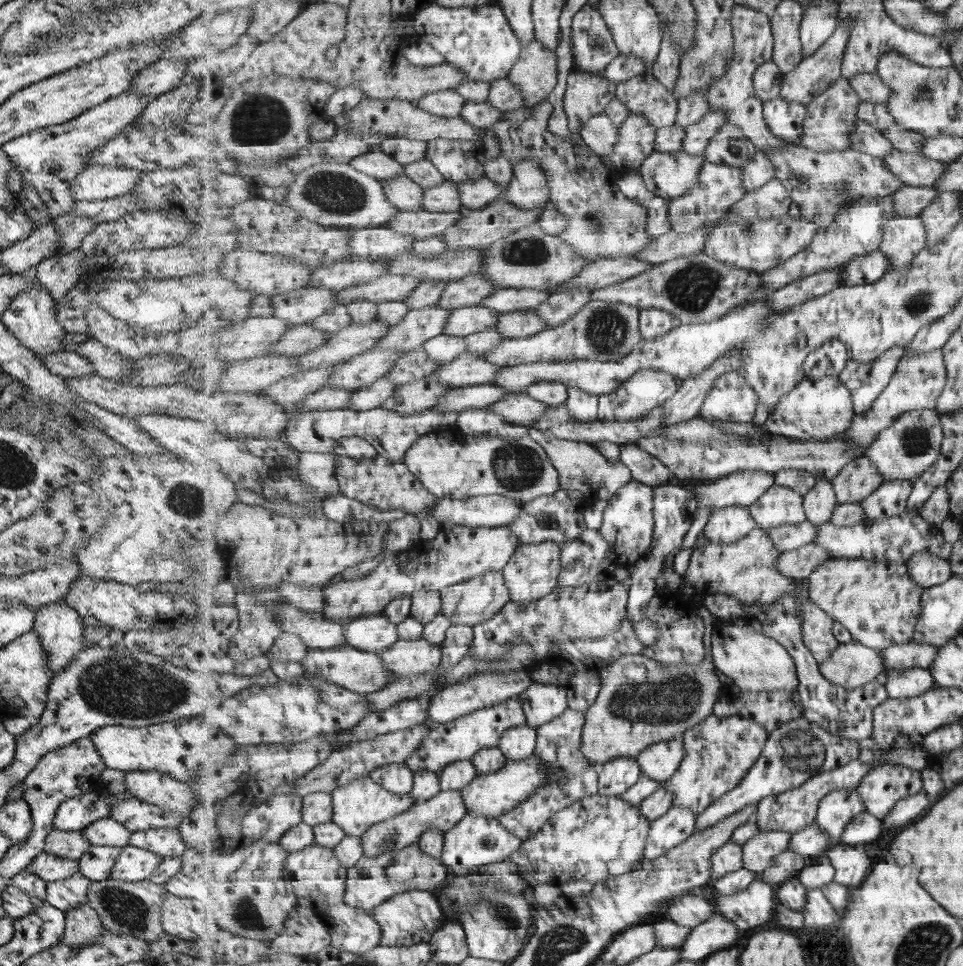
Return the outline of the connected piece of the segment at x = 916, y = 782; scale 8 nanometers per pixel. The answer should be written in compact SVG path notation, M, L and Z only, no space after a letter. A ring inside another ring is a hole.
M879 765L867 773L856 787L866 810L883 820L895 803L923 791L922 770L903 765Z

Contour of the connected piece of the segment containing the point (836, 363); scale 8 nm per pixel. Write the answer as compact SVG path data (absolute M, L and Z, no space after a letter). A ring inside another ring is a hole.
M833 339L811 352L804 362L806 376L821 380L826 376L840 376L850 361L849 348L838 339Z

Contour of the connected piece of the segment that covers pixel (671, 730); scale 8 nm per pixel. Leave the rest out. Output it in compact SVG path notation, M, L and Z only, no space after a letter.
M639 653L622 657L615 664L601 669L598 672L601 691L595 704L586 711L586 728L582 740L585 756L598 767L617 758L636 759L648 746L682 737L686 730L713 715L718 696L724 688L715 674L713 664L714 658L707 656L703 666L685 662L665 667L658 660L649 660L645 653Z

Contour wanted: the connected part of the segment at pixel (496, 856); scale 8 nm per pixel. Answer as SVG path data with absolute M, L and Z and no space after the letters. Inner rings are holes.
M468 813L459 824L444 833L442 861L448 866L452 875L467 876L475 873L485 864L505 862L522 845L522 838L499 824L495 817L485 817Z

